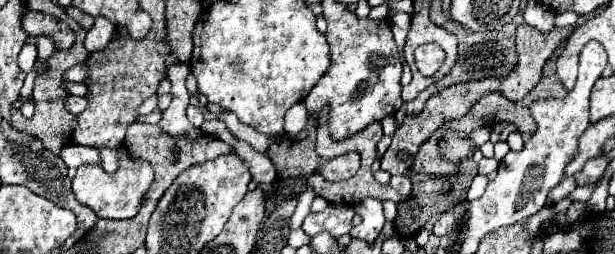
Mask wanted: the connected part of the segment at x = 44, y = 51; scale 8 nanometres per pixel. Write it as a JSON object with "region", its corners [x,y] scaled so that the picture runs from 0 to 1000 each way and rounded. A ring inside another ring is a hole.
{"region":[[[47,142],[44,150],[47,165],[54,157],[57,173],[60,173],[60,205],[63,205],[63,236],[76,236],[86,205],[89,205],[89,181],[86,181],[86,165],[83,165],[83,150],[76,150],[76,142]]]}

